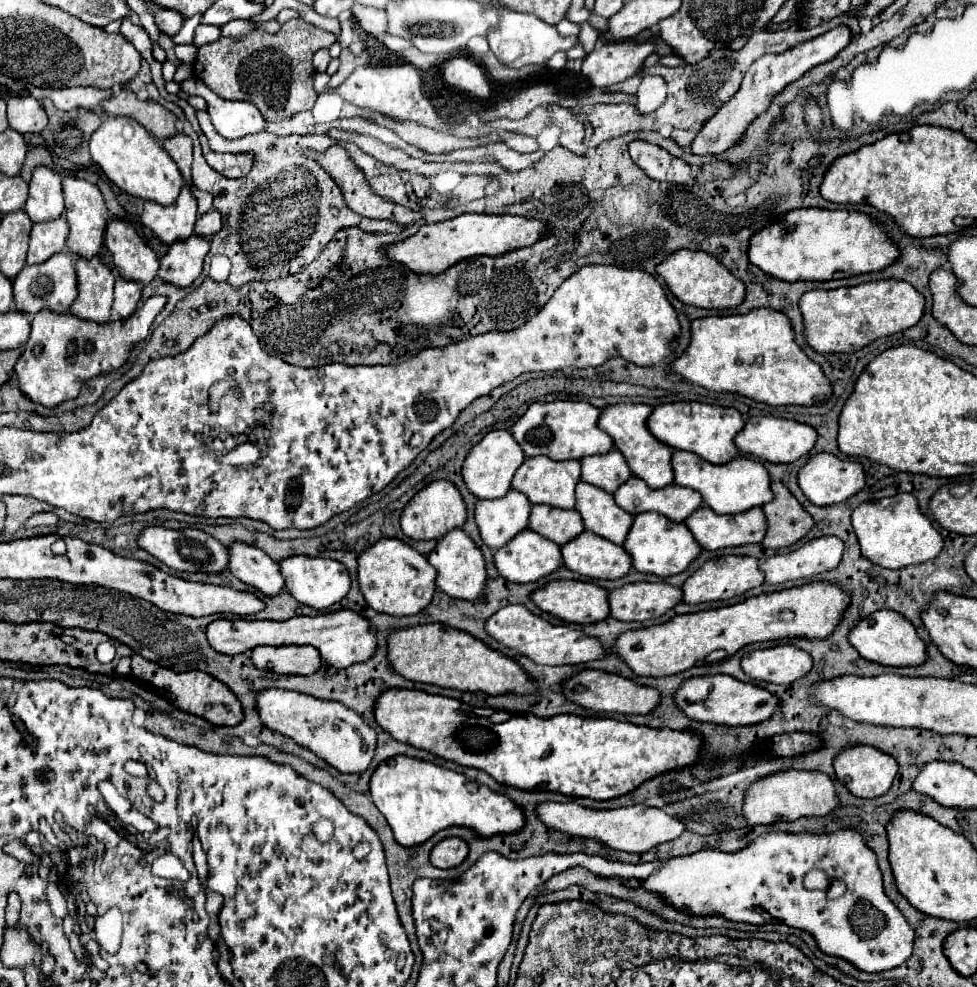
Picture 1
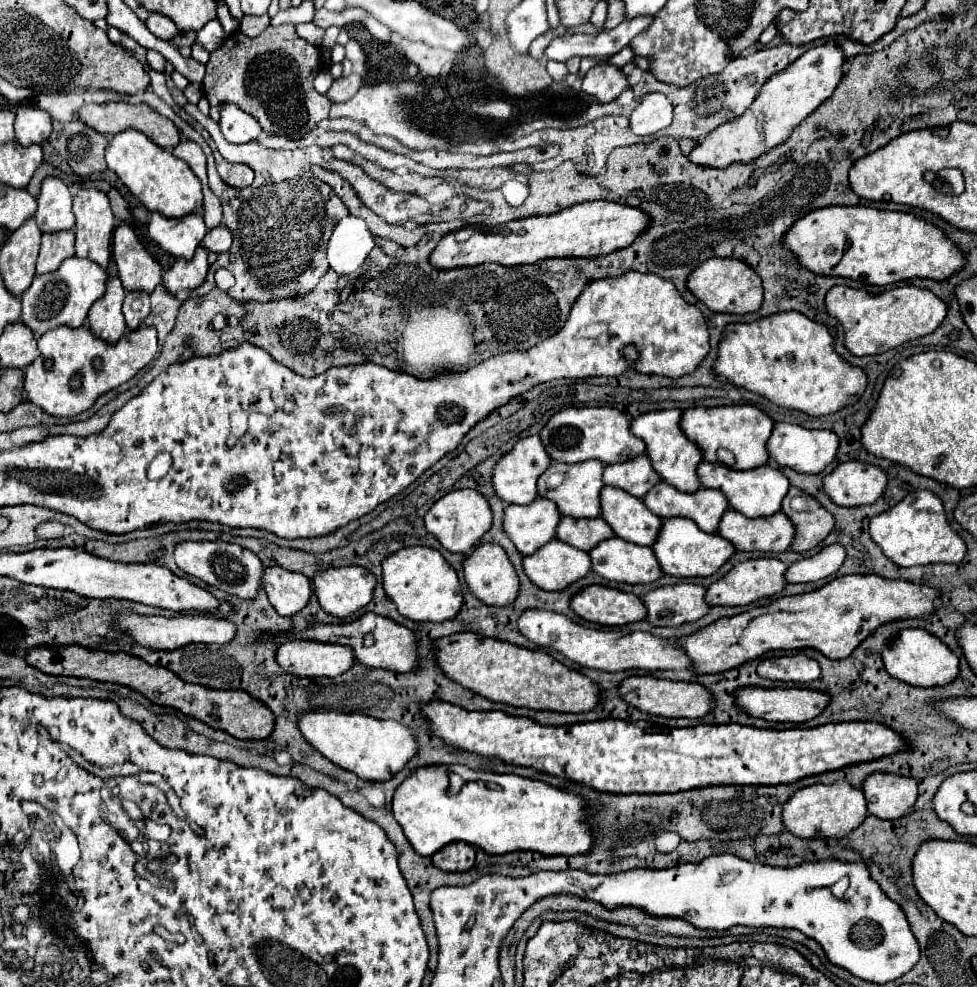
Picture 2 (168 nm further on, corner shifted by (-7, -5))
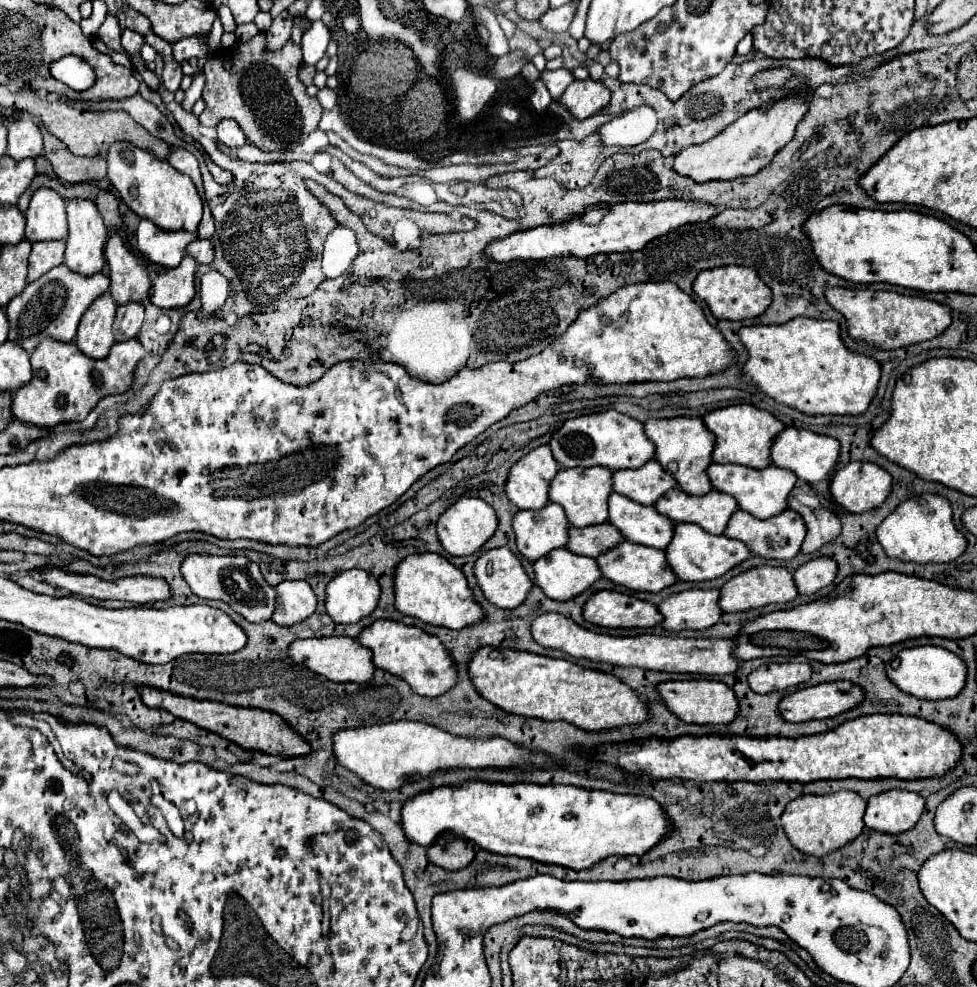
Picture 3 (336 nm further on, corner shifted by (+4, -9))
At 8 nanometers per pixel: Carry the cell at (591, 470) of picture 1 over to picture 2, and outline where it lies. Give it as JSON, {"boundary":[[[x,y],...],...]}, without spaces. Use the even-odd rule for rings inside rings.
{"boundary":[[[646,455],[628,459],[624,463],[614,463],[604,467],[602,481],[610,487],[618,487],[634,497],[644,497],[644,493],[660,481],[656,471],[652,469]]]}

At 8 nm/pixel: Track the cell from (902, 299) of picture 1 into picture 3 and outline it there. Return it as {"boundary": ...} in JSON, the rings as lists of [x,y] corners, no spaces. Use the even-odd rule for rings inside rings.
{"boundary":[[[831,287],[825,291],[829,305],[841,311],[849,325],[849,335],[859,341],[867,341],[879,349],[899,349],[915,345],[941,335],[951,325],[951,307],[937,301],[929,301],[913,295],[899,295],[895,291],[871,291],[871,289],[847,289]]]}

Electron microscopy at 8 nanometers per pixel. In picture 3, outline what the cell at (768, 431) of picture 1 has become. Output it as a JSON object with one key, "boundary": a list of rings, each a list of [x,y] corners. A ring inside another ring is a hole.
{"boundary":[[[787,427],[775,439],[775,445],[771,449],[773,465],[791,469],[801,481],[811,483],[811,485],[815,485],[815,483],[829,477],[829,473],[833,471],[833,467],[837,463],[837,457],[839,457],[839,441],[837,439],[833,439],[829,435],[813,433],[809,429],[793,429],[793,427]]]}

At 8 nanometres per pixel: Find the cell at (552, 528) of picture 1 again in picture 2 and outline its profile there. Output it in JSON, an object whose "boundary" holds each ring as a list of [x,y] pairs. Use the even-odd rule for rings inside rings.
{"boundary":[[[562,517],[560,525],[556,527],[556,539],[582,551],[590,551],[600,541],[610,539],[612,535],[614,535],[612,529],[608,527],[606,521],[602,521],[602,517],[596,517],[596,519]]]}

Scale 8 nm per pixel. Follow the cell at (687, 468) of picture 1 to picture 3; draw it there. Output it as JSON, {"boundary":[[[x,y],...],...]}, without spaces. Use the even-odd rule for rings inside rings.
{"boundary":[[[713,463],[709,467],[709,479],[713,483],[713,489],[723,491],[733,495],[739,501],[739,509],[759,517],[759,519],[769,519],[777,513],[781,513],[787,507],[789,493],[797,481],[793,471],[769,465],[765,469],[753,469],[753,467],[741,467],[741,465],[717,465]]]}

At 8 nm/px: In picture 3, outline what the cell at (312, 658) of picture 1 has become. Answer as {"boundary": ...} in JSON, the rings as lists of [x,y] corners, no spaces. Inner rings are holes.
{"boundary":[[[319,637],[319,639],[297,639],[289,647],[289,657],[309,667],[311,671],[327,677],[335,683],[367,683],[373,679],[375,665],[373,665],[373,653],[371,649],[363,647],[353,637]]]}

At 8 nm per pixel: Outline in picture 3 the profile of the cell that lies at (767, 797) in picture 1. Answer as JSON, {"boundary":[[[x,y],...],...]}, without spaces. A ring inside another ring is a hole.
{"boundary":[[[839,791],[833,795],[801,795],[787,805],[781,821],[789,841],[797,845],[799,851],[813,857],[823,857],[859,837],[859,833],[865,827],[863,825],[865,807],[867,801],[863,801],[853,791]]]}

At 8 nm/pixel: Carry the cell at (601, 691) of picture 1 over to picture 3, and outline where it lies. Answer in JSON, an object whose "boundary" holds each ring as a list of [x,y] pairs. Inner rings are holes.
{"boundary":[[[693,679],[693,681],[667,681],[659,685],[659,695],[667,703],[667,707],[685,723],[697,725],[729,725],[733,717],[737,717],[739,701],[733,689],[725,683],[709,681],[709,679]]]}

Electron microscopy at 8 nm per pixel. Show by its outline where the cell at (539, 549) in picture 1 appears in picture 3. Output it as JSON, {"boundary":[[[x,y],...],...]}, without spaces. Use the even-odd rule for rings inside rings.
{"boundary":[[[569,549],[551,551],[535,561],[533,569],[535,583],[555,601],[569,601],[603,577],[595,559],[575,555]]]}

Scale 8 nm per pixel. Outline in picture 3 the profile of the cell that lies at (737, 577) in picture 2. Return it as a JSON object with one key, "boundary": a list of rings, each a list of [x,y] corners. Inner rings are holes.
{"boundary":[[[755,567],[751,571],[745,571],[733,579],[729,579],[721,589],[719,605],[725,613],[739,613],[749,609],[759,609],[771,603],[787,603],[797,597],[797,585],[793,581],[793,575],[785,567]]]}

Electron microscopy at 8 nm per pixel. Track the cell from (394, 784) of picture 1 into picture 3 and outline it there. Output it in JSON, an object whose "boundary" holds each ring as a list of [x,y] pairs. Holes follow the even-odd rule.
{"boundary":[[[469,781],[459,787],[439,787],[409,799],[403,805],[403,829],[413,843],[425,847],[429,847],[439,833],[451,831],[491,853],[527,857],[537,863],[561,865],[579,871],[593,867],[597,861],[603,861],[611,855],[647,853],[669,831],[673,831],[673,821],[665,817],[665,809],[661,809],[661,805],[655,799],[645,795],[619,795],[599,789],[579,789],[573,785],[501,785]]]}

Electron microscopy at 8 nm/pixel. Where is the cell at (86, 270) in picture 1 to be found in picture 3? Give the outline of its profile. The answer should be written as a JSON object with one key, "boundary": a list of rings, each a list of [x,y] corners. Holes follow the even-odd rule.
{"boundary":[[[103,293],[93,301],[93,305],[81,317],[81,325],[75,337],[75,345],[93,359],[103,359],[109,355],[113,339],[113,317],[115,317],[117,303],[111,299],[109,293]]]}

